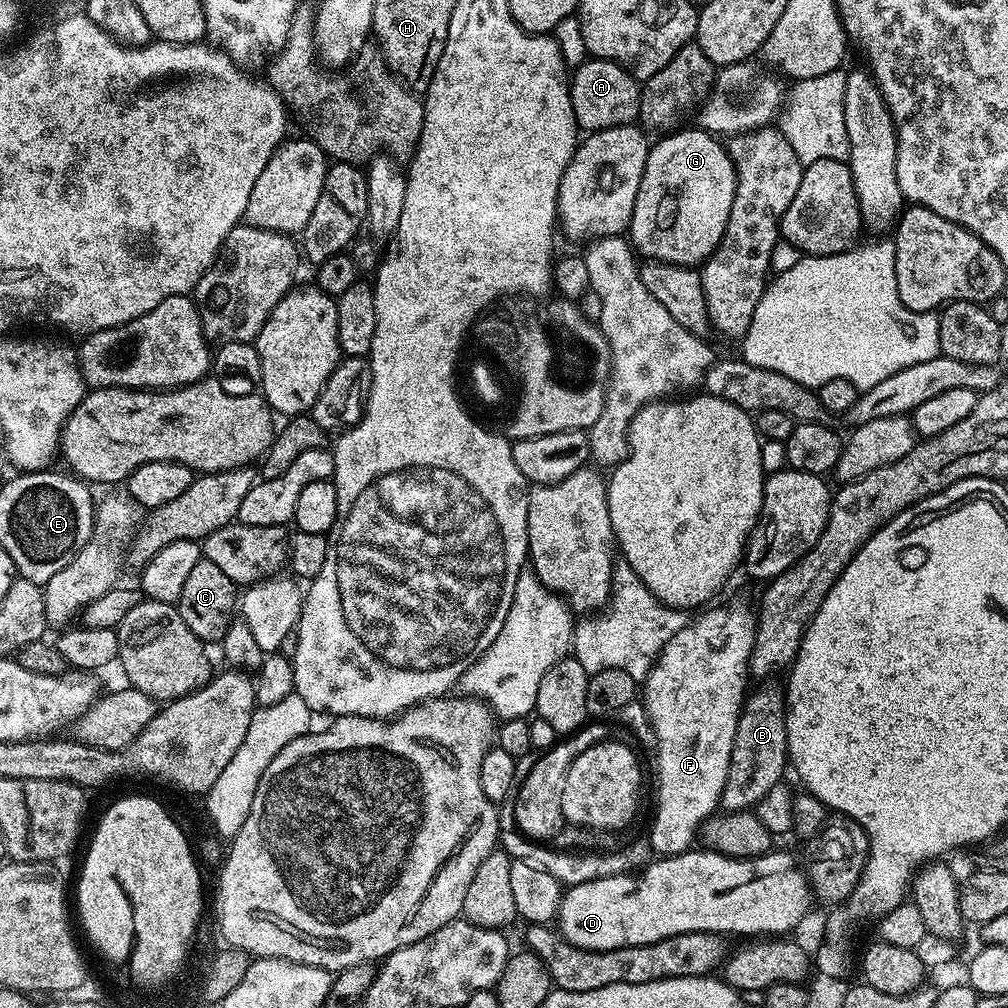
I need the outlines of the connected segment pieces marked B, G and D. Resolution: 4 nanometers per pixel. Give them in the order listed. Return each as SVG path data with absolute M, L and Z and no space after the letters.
M762 688L749 695L740 712L740 721L734 734L734 746L730 754L730 770L726 774L726 786L720 795L720 808L725 813L747 812L755 809L770 786L785 779L784 768L789 767L788 735L786 734L786 696L776 688Z
M693 126L649 147L630 229L630 243L641 257L700 266L716 251L736 193L736 168L727 147L719 142L713 133Z
M715 850L696 851L653 859L653 864L649 863L639 874L598 878L594 882L571 885L560 898L560 935L574 946L586 950L614 950L622 946L642 946L687 932L737 932L744 936L740 938L776 938L791 933L788 932L791 928L803 922L808 907L814 901L814 889L809 873L800 869L799 862L790 853L771 850L764 856L740 859L724 856Z

